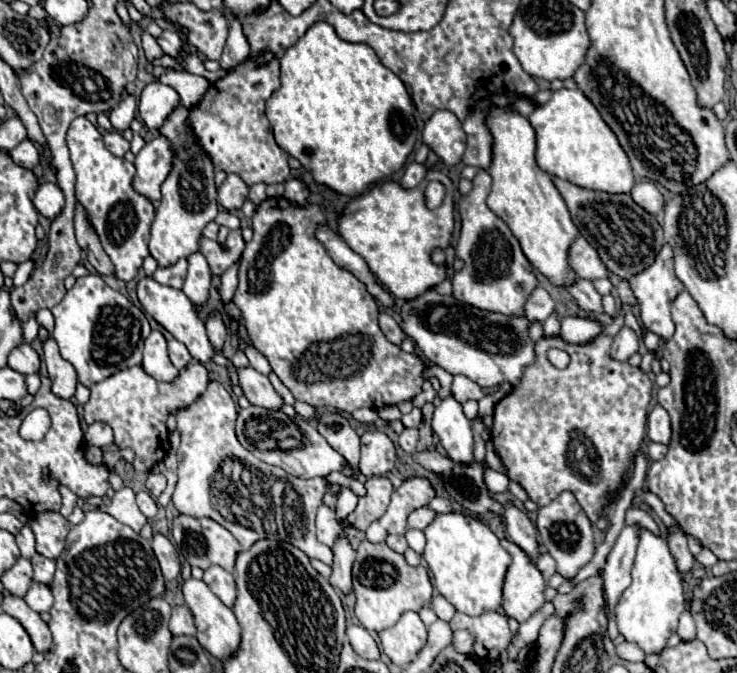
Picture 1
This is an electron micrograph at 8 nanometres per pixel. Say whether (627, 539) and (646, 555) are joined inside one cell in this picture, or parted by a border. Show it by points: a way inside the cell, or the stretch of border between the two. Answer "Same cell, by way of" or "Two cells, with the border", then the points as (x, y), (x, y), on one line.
Two cells, with the border (615, 620), (616, 605), (619, 604), (623, 592), (631, 585), (631, 570), (638, 546), (639, 527)

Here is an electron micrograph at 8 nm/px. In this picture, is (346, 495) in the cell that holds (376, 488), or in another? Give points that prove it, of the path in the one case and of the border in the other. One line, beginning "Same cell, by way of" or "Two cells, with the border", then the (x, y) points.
Two cells, with the border (340, 521), (343, 520), (343, 518), (346, 518), (348, 515), (350, 515), (351, 512), (355, 511), (355, 508), (358, 504), (358, 497)

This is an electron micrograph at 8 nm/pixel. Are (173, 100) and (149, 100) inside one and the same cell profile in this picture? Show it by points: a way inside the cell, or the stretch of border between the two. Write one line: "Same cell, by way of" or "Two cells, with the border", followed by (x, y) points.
Same cell, by way of (162, 93)

